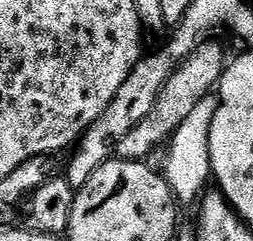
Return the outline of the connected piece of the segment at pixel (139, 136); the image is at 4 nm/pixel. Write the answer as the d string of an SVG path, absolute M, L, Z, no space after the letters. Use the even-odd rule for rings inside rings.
M217 40L202 42L195 48L195 52L191 52L191 56L187 56L187 60L183 60L183 64L171 76L171 80L167 80L163 92L159 92L159 100L155 100L155 108L151 108L147 120L143 120L143 124L127 132L127 136L123 136L123 140L117 145L115 154L118 159L145 162L148 154L155 153L157 149L160 151L168 143L179 124L183 124L183 120L187 120L187 116L198 106L199 100L218 89L227 69L227 57L225 58L224 48L213 41Z

